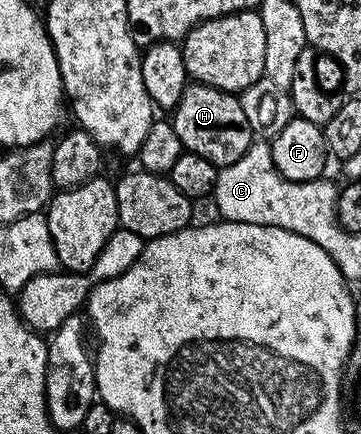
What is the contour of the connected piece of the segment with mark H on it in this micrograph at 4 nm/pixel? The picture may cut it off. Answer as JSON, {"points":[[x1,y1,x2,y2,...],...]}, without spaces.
{"points":[[200,84,186,85,179,104,174,106,171,111,171,121,176,134,179,135,182,147,188,153,198,154,207,160,211,160,218,168,235,164,235,160,239,160,239,156,243,156,243,152,247,152,247,148,252,146,255,141,251,124,247,124,247,116,243,112,240,97,228,90,220,90]]}

